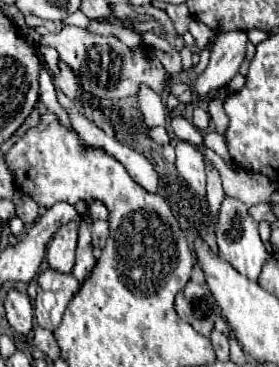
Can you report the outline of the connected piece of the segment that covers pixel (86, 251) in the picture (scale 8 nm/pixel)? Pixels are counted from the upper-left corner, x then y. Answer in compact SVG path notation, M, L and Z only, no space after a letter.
M82 215L80 229L78 229L78 247L76 247L76 265L72 269L72 275L82 283L94 267L92 257L92 219L88 215Z

